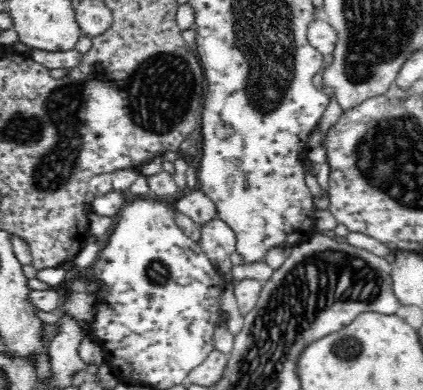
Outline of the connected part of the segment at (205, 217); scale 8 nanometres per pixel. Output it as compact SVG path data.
M200 189L194 190L178 199L174 205L182 215L192 219L200 228L217 218L216 205Z

